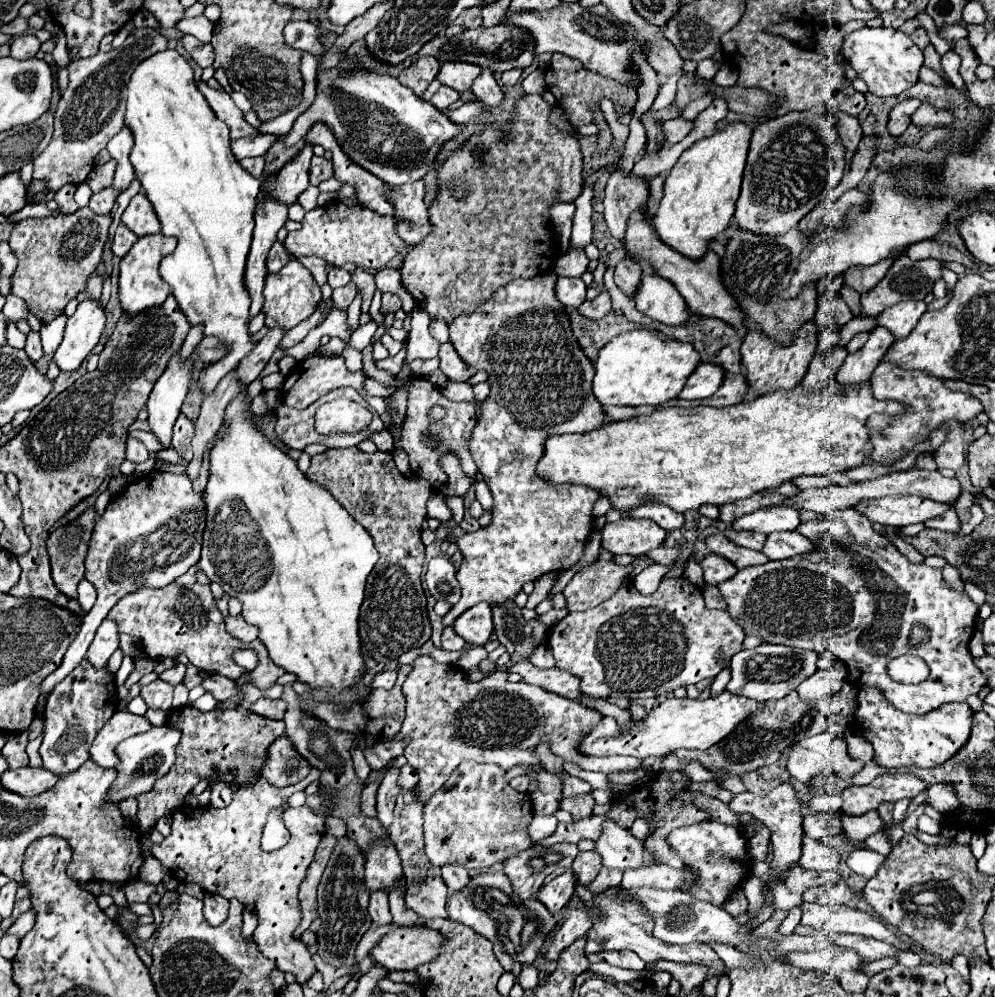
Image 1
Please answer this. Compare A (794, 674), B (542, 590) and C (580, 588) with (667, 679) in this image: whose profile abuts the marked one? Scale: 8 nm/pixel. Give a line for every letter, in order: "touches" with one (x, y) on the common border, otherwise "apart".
A: touches (734, 654)
B: apart
C: touches (603, 601)

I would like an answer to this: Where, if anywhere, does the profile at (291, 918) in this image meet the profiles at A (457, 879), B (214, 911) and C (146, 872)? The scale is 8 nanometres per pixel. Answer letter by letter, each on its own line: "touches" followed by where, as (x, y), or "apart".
A: apart
B: touches (217, 894)
C: touches (159, 860)

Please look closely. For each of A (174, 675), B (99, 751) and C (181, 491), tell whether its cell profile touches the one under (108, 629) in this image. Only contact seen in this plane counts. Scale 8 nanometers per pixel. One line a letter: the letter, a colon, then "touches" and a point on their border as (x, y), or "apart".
A: apart
B: apart
C: touches (94, 636)

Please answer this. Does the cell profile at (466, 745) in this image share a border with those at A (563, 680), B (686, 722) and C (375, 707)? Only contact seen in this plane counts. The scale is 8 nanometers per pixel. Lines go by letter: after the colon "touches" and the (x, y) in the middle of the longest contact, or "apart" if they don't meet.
A: touches (550, 691)
B: touches (603, 756)
C: touches (405, 702)

